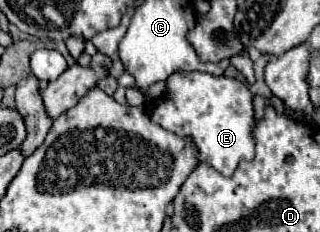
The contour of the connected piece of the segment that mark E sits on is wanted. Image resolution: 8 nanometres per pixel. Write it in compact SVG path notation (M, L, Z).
M189 72L189 74L173 74L167 80L167 94L157 100L155 106L147 108L147 114L153 122L161 124L165 130L171 130L179 136L191 136L199 148L199 160L213 166L225 176L231 176L241 160L253 158L253 102L249 88L235 78L229 76L211 76L203 72Z

